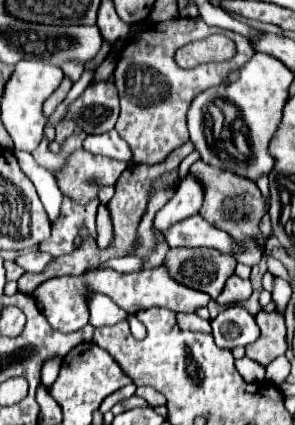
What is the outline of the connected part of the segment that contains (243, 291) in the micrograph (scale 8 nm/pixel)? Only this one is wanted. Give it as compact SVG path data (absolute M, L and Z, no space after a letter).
M233 275L233 277L227 279L223 293L221 293L215 301L217 301L221 307L225 307L225 305L239 305L239 303L247 301L247 299L251 297L251 293L253 293L251 283L245 281L245 279L239 279L237 275Z

